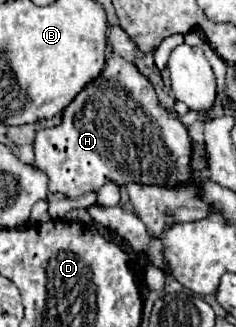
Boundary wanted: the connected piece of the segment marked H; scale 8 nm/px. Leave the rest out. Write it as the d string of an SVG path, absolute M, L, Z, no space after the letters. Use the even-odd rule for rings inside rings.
M111 52L105 60L101 74L89 82L73 102L63 110L59 126L43 128L35 136L35 168L49 178L49 192L63 194L65 198L81 198L87 192L97 192L103 184L113 182L125 186L129 182L177 188L193 178L191 170L191 138L181 124L175 110L167 110L159 104L159 96L151 82L139 72L139 68L117 52Z

